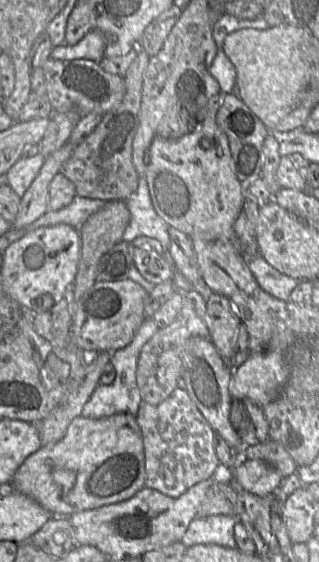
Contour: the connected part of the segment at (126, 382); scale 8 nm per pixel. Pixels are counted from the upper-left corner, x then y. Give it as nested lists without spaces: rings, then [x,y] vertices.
[[[146,318],[137,330],[133,340],[125,347],[111,353],[110,362],[115,370],[114,381],[110,385],[98,384],[84,404],[81,416],[85,418],[104,418],[117,413],[129,413],[136,416],[141,397],[136,384],[136,369],[138,356],[144,344],[158,331],[153,318]]]

